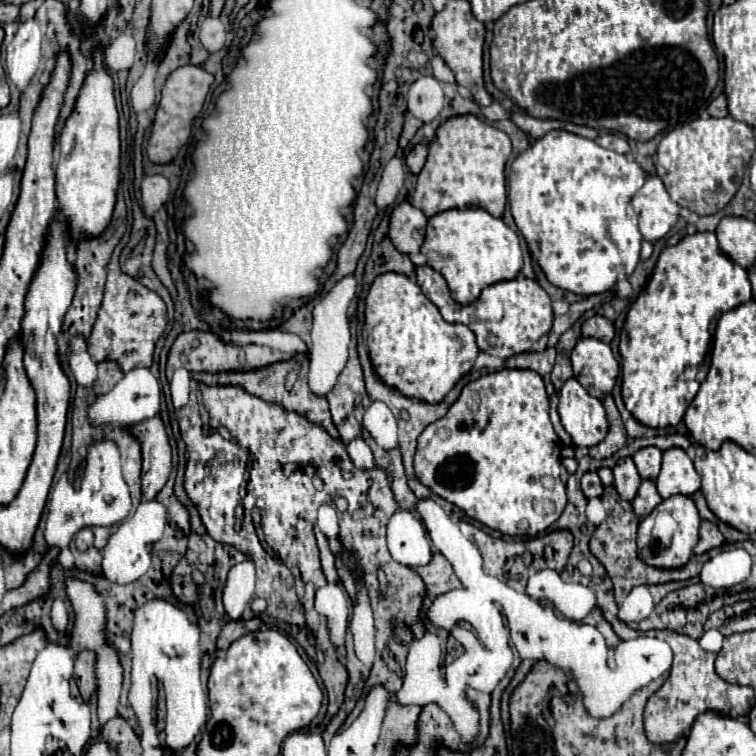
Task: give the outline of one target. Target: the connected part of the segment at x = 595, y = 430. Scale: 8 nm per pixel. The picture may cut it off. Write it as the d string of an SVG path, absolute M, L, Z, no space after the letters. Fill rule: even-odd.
M569 378L559 390L559 418L577 448L599 444L609 430L603 404L589 396L575 378Z

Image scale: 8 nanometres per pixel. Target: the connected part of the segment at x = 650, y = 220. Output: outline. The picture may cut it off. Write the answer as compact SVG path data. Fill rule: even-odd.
M659 176L645 180L633 198L633 208L639 214L639 230L647 242L663 238L675 226L681 210L681 206L669 198Z

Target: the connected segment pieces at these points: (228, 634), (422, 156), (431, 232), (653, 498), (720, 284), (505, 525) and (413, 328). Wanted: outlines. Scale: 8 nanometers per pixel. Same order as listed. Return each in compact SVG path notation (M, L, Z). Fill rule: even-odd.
M257 616L251 618L251 620L231 620L231 622L227 622L223 626L219 638L217 638L217 648L219 650L227 650L237 638L259 630L259 626L261 626L261 620Z
M417 144L417 146L413 146L413 150L407 154L407 166L409 166L409 170L413 172L413 174L419 174L421 172L421 168L423 168L423 164L425 164L425 160L427 160L427 146L425 144Z
M483 208L445 210L429 218L421 252L437 252L441 256L439 260L429 260L429 266L445 278L453 300L463 306L475 302L483 288L513 280L523 266L517 234L501 218L493 218Z
M643 480L641 486L639 486L639 492L635 496L635 500L631 502L633 504L633 510L637 516L645 518L647 514L651 514L655 510L655 506L661 502L663 498L659 496L657 488L655 488L655 482L653 480Z
M695 232L685 236L679 244L669 246L661 252L655 270L633 302L619 342L623 360L623 402L627 410L645 426L665 428L675 426L683 420L687 406L693 402L699 384L705 380L711 362L711 340L715 334L717 320L723 312L741 306L751 300L751 286L747 272L727 258L713 232Z
M505 368L501 372L485 374L485 376L477 378L477 380L473 380L473 382L469 382L461 390L461 396L451 404L447 414L439 422L433 422L431 426L427 426L423 430L423 434L419 436L417 452L415 452L415 474L437 496L441 496L447 502L459 506L469 518L473 518L473 520L477 520L477 522L481 522L481 524L485 524L485 526L489 526L489 528L493 528L497 532L503 532L503 534L509 534L509 536L535 536L539 532L547 530L553 522L557 522L557 518L565 510L567 496L565 496L565 484L559 482L559 476L561 476L561 440L555 434L551 418L549 418L549 396L545 392L543 378L537 372L533 372L533 370L517 370L517 368L511 370L511 368ZM545 476L555 478L555 482L541 482L541 478L545 478Z
M405 274L377 276L365 302L369 358L373 372L385 386L435 404L471 370L479 354L475 334L463 324L445 322L437 306Z

